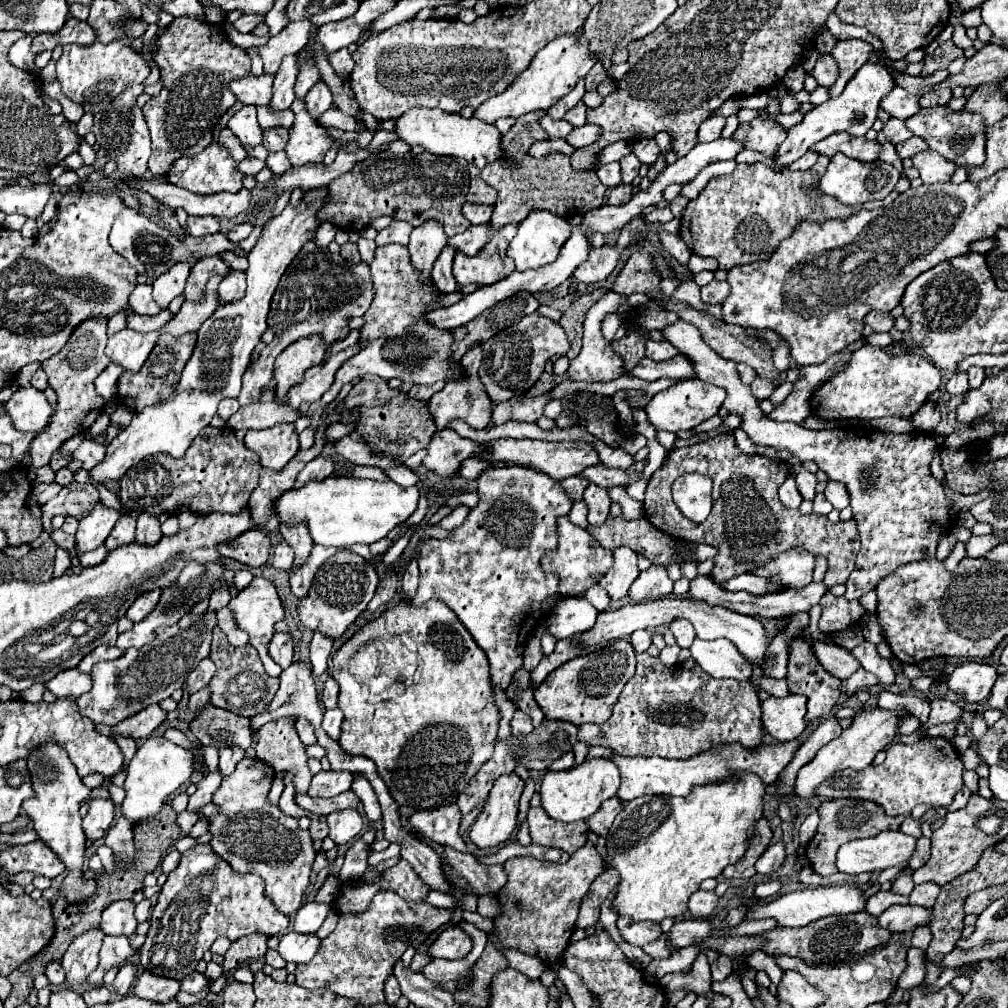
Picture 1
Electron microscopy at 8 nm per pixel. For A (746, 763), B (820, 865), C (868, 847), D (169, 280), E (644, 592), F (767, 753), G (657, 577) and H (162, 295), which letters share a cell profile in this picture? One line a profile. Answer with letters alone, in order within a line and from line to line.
A F
B
C
D H
E G

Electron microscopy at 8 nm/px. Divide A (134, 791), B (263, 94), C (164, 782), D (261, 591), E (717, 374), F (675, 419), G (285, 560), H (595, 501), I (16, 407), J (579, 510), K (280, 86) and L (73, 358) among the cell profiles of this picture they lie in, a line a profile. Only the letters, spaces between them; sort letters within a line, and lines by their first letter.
A C
B
D
E
F
G
H
I
J
K
L

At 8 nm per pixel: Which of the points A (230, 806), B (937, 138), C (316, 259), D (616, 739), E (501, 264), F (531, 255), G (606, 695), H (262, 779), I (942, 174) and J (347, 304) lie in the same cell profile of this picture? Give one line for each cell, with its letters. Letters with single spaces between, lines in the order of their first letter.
A H
B
C J
D
E
F
G
I

